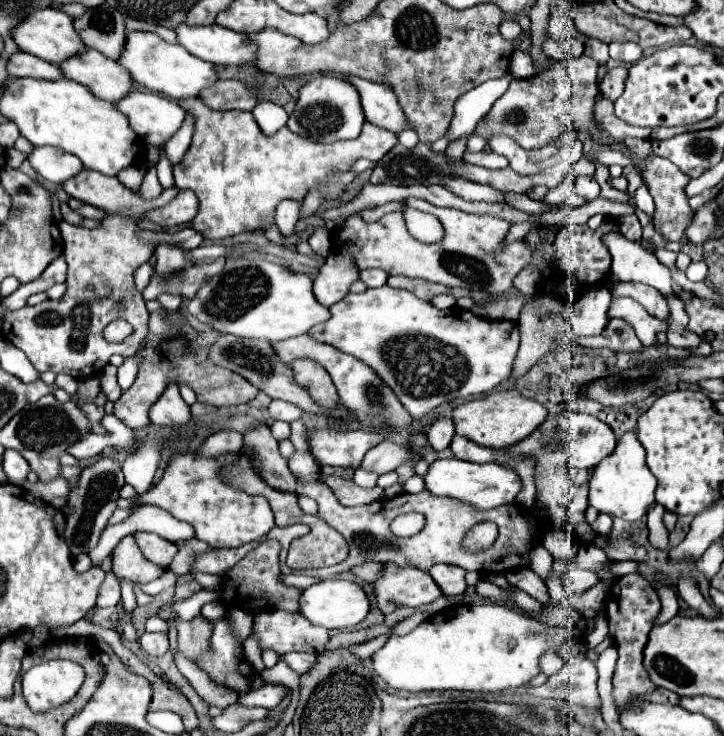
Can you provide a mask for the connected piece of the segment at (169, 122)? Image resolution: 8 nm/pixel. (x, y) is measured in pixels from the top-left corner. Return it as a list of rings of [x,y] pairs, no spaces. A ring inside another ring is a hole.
[[[132,90],[132,94],[126,94],[114,106],[128,118],[132,130],[154,146],[170,140],[186,116],[176,100],[140,90]]]

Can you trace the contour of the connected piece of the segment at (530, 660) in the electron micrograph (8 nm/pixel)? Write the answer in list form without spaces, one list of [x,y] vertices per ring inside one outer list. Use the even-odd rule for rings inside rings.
[[[462,604],[450,606],[406,636],[390,636],[388,642],[374,652],[374,672],[394,690],[426,692],[426,690],[470,690],[470,692],[502,692],[526,686],[540,674],[540,656],[544,652],[558,652],[566,640],[580,642],[574,628],[552,628],[540,624],[528,614],[506,604]]]

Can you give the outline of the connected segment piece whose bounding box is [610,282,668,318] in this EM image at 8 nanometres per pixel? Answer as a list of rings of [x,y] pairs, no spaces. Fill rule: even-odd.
[[[622,282],[622,284],[610,284],[612,290],[612,298],[620,298],[620,296],[628,296],[634,298],[636,302],[640,302],[646,312],[650,312],[656,318],[666,318],[668,316],[668,306],[664,296],[654,290],[652,286],[644,286],[644,284],[632,284],[632,282]]]

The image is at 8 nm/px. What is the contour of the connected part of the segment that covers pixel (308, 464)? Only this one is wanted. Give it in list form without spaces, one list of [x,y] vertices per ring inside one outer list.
[[[298,450],[290,456],[288,468],[298,478],[306,478],[310,474],[318,474],[320,472],[320,466],[314,462],[314,458],[308,452],[298,452]]]

